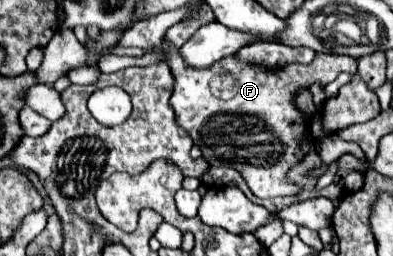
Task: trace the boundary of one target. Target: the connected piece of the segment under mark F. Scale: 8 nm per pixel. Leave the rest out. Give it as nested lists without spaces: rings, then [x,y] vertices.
[[[164,41],[162,47],[168,51],[166,63],[176,77],[170,97],[176,123],[190,133],[202,157],[212,167],[238,169],[252,193],[262,199],[296,195],[300,189],[286,181],[286,171],[306,153],[300,141],[306,137],[308,125],[302,111],[292,105],[292,97],[304,85],[316,81],[326,85],[342,71],[356,73],[356,61],[346,55],[316,53],[310,65],[262,71],[262,67],[250,67],[250,63],[238,63],[238,59],[226,57],[208,69],[192,69],[178,59],[178,49],[172,43]]]

